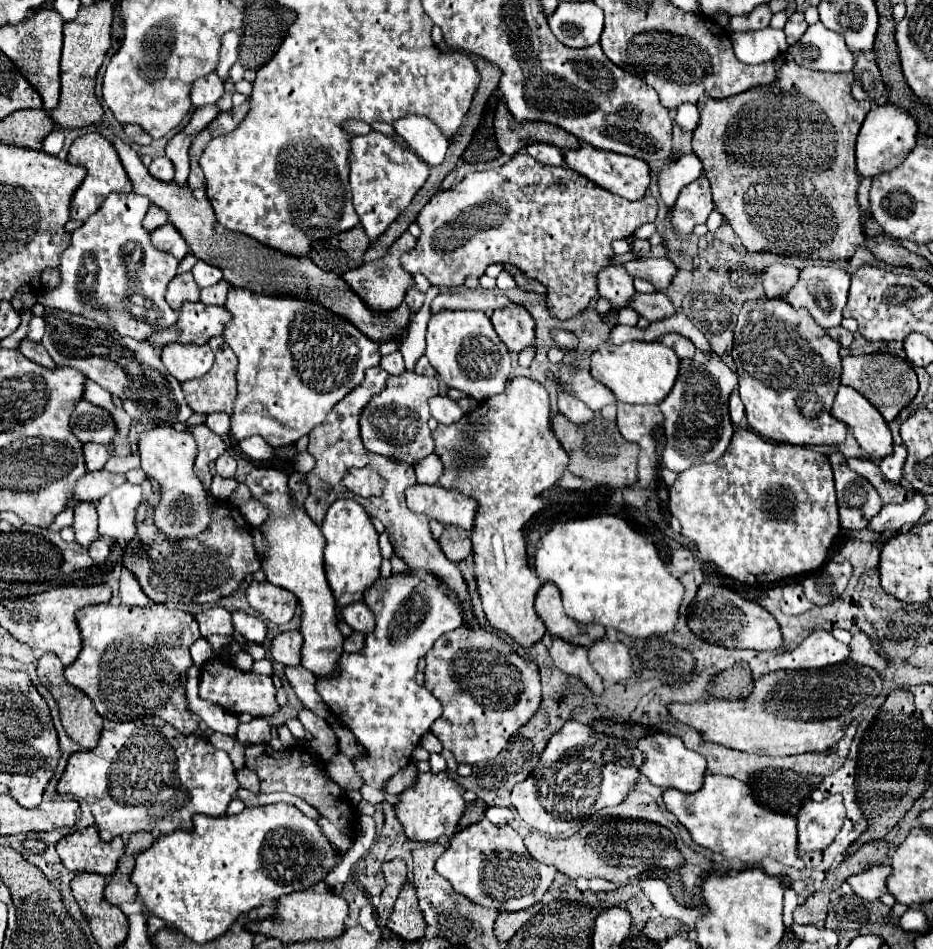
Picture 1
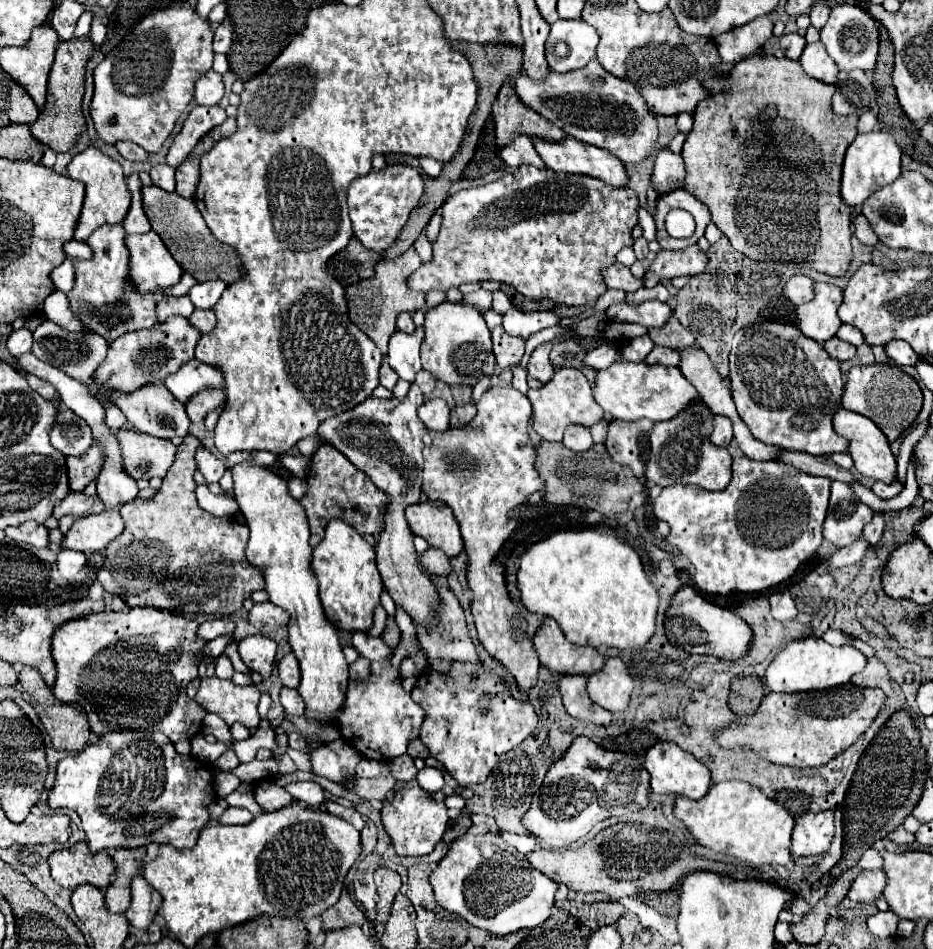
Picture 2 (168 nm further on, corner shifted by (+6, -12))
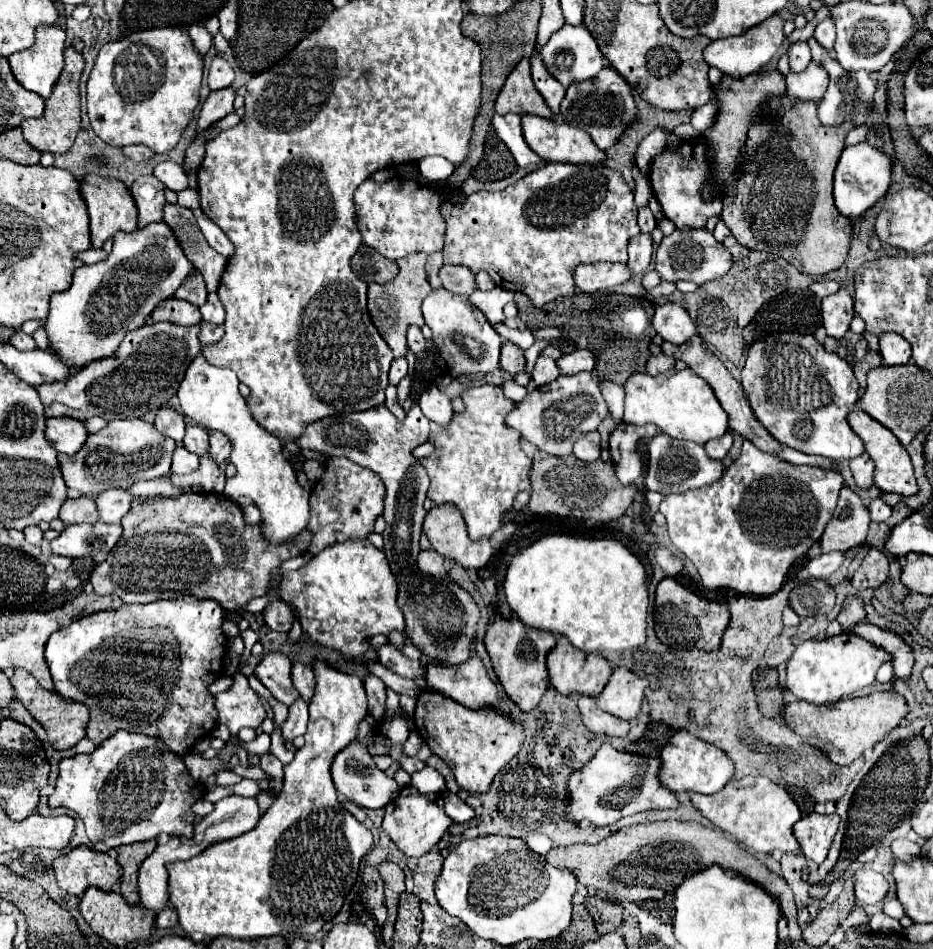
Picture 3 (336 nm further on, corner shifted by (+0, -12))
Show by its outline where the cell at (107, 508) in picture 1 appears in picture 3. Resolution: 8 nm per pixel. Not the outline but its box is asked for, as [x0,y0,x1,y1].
[51,521,121,563]

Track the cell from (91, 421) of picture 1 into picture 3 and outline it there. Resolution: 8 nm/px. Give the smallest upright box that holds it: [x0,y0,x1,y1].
[45,417,89,455]

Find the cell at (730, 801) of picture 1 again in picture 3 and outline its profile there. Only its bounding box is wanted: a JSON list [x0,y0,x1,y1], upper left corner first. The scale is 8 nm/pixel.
[689,777,801,855]

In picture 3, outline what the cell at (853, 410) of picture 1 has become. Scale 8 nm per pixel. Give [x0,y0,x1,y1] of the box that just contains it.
[847,409,917,497]

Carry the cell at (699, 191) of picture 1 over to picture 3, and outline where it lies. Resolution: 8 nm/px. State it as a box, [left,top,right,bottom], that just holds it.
[649,137,721,231]

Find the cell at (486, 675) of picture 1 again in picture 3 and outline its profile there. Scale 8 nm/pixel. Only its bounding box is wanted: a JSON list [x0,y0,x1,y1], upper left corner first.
[413,689,525,795]

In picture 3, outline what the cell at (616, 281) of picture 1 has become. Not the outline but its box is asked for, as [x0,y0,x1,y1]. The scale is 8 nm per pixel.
[651,301,697,345]

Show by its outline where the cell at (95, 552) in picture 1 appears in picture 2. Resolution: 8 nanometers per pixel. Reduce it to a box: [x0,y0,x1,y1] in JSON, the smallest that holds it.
[57,549,87,579]

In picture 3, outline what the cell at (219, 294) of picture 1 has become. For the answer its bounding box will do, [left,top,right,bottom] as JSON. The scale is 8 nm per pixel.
[199,321,223,345]

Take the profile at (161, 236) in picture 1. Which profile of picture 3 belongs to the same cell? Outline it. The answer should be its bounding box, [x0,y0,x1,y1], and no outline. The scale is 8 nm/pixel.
[45,221,193,365]

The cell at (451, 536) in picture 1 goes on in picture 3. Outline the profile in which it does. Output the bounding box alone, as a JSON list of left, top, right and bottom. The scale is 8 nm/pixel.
[417,549,447,577]

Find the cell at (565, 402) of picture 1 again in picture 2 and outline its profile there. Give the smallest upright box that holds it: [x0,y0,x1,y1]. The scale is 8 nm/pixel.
[563,425,593,453]

